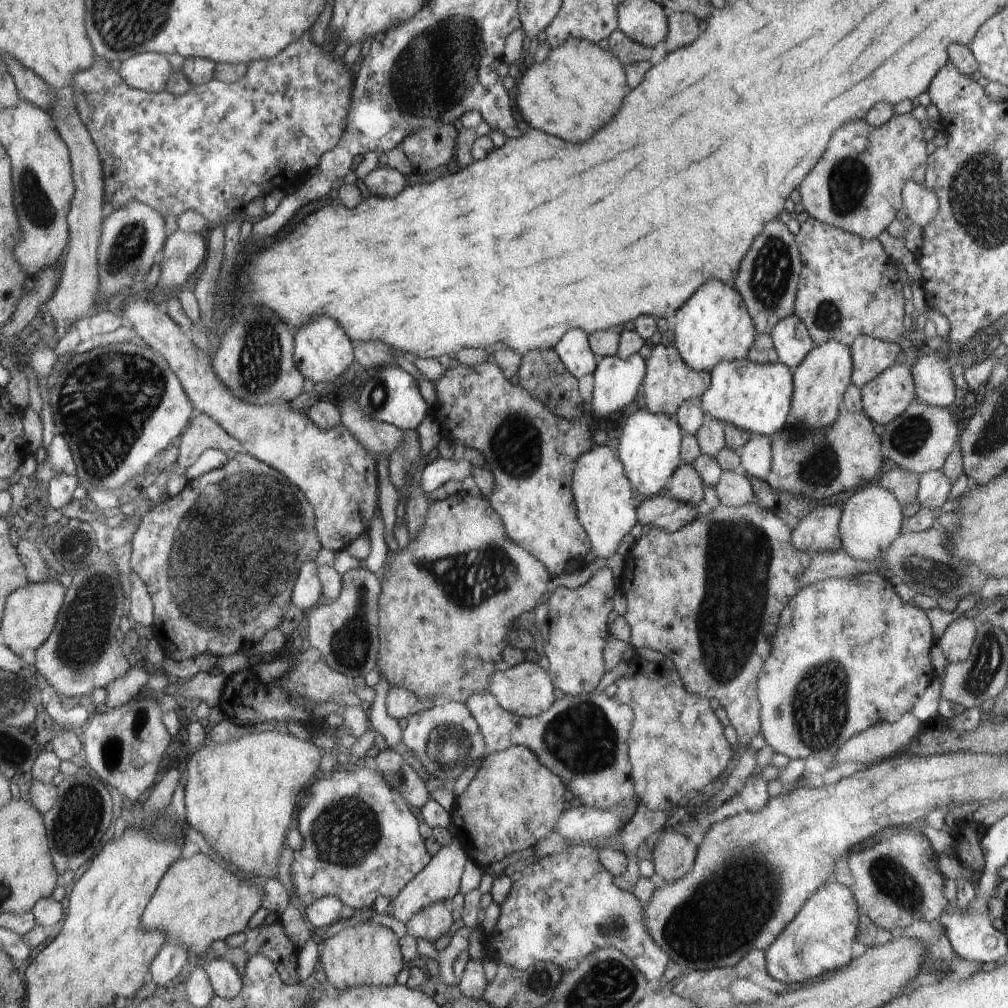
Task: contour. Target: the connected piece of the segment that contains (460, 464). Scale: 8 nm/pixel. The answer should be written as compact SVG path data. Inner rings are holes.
M434 456L432 463L424 470L424 476L419 481L419 487L430 496L436 488L440 488L448 480L457 480L460 484L470 473L470 465L464 459L455 461Z

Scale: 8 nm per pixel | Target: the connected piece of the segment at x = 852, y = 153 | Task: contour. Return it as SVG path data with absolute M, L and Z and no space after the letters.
M910 113L892 115L886 124L872 127L867 122L844 124L828 142L828 148L822 156L818 168L810 172L806 184L800 188L800 196L805 211L810 218L855 234L864 240L877 239L896 219L896 212L903 208L901 190L907 180L913 179L921 185L925 182L927 169L926 144L924 129L920 122Z

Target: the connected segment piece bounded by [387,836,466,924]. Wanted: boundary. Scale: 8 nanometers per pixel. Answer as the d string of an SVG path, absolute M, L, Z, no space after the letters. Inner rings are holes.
M454 836L451 838L450 844L440 848L440 851L430 860L428 866L400 892L397 898L390 900L387 912L396 920L406 924L410 919L413 919L414 915L431 904L450 904L452 898L458 894L458 884L460 884L460 878L462 878L464 864L466 864L466 854L460 848L458 837Z

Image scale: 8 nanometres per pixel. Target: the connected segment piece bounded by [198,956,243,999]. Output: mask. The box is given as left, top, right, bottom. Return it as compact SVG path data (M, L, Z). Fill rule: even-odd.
M214 956L198 965L206 971L214 992L219 997L233 999L242 990L242 976L227 960L217 960Z

